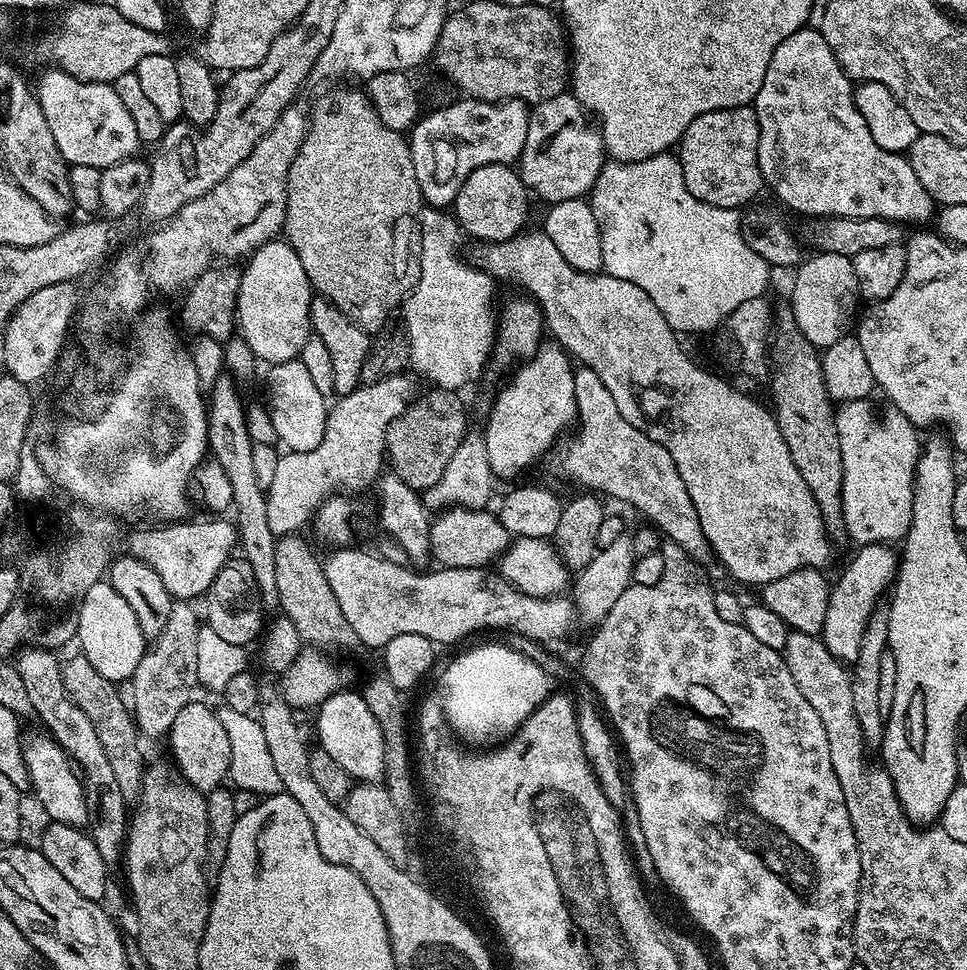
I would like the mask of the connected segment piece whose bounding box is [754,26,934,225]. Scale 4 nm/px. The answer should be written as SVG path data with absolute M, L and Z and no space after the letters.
M815 27L798 29L780 43L778 50L774 50L774 58L770 58L770 66L766 66L766 78L762 78L762 90L758 90L754 107L760 127L760 178L767 187L768 184L772 187L773 194L781 200L779 203L785 209L793 208L807 218L882 218L903 222L905 225L928 220L931 216L933 219L932 196L926 186L918 182L918 174L914 174L907 155L882 150L882 146L874 142L874 134L870 134L866 118L862 118L856 108L853 81L840 68L826 38Z

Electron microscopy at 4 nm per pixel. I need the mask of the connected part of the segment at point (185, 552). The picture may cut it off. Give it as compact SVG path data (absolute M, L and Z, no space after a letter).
M185 518L179 522L168 522L163 526L152 526L145 532L136 532L128 540L127 551L146 562L166 585L168 593L180 602L195 601L195 596L203 597L214 582L218 570L227 560L233 559L238 544L238 533L231 519L192 520Z

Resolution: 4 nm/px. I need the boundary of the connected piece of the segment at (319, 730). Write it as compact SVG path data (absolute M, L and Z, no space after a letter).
M341 690L328 696L315 709L316 715L316 736L319 747L326 750L326 754L330 754L330 758L334 758L334 762L338 762L338 766L342 766L342 770L346 770L346 774L350 774L353 781L356 782L380 782L384 779L384 763L386 762L386 750L384 749L384 735L382 734L382 726L378 726L378 718L374 718L374 714L370 712L370 706L366 706L363 695L359 691L348 692L349 690Z

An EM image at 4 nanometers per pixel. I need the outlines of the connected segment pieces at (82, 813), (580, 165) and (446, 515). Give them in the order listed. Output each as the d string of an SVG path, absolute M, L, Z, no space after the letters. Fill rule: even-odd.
M41 734L32 736L29 740L27 737L23 746L30 792L36 795L41 810L48 815L47 819L58 824L87 825L88 803L84 797L82 777L61 744L54 737Z
M566 90L554 98L546 98L541 104L531 105L526 146L522 146L518 161L520 177L529 193L548 200L549 205L587 197L605 163L604 139L599 127L571 91Z
M453 506L443 509L431 521L431 559L446 568L484 568L493 560L499 561L510 545L510 534L500 524L495 511L483 508L462 508ZM437 560L437 561L436 561Z

